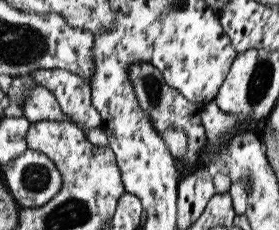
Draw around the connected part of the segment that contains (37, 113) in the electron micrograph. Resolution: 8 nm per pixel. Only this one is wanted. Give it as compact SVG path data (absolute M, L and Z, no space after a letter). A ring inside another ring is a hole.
M36 88L30 92L30 96L24 104L24 118L28 118L34 124L40 120L72 124L72 118L62 112L62 106L58 104L56 96L48 88Z

